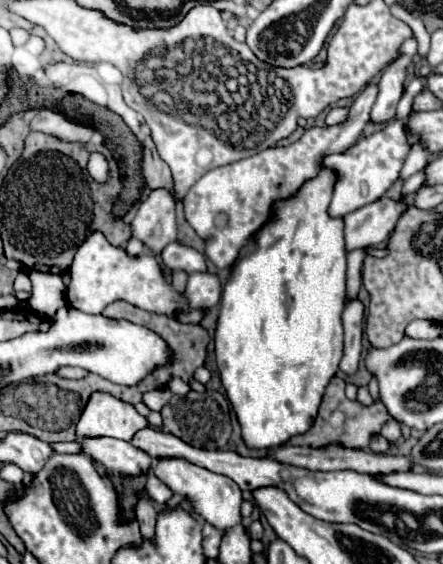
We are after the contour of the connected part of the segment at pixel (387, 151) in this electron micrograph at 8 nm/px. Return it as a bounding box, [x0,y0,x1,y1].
[321,77,425,217]

